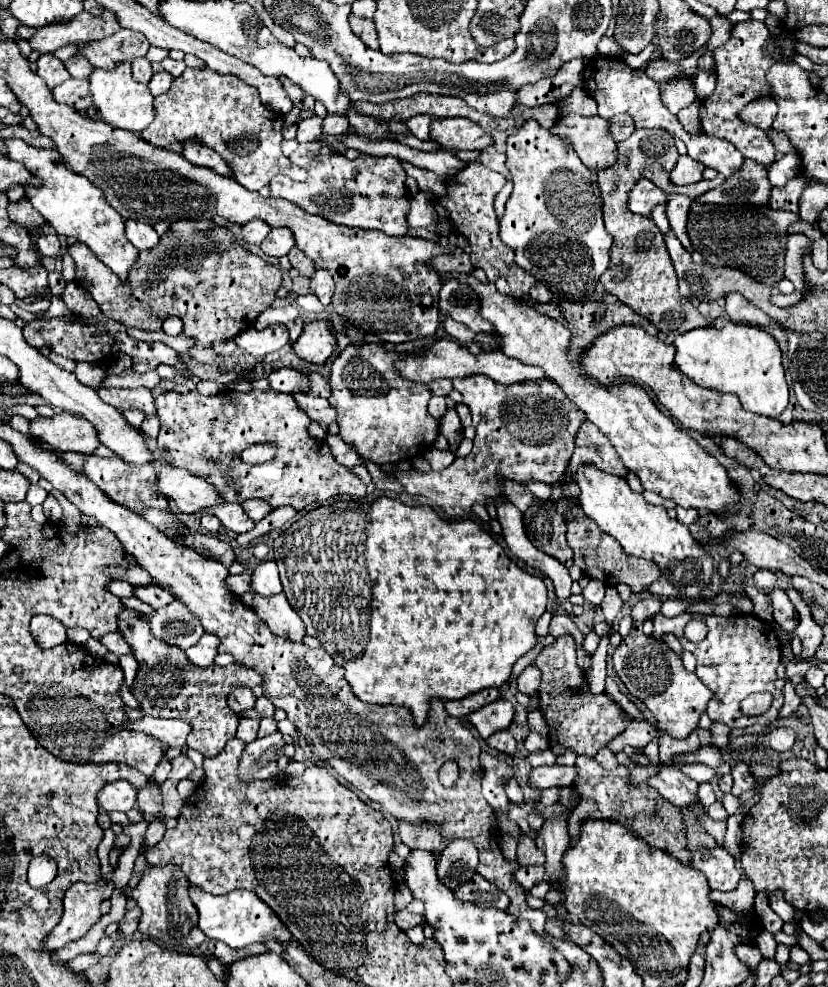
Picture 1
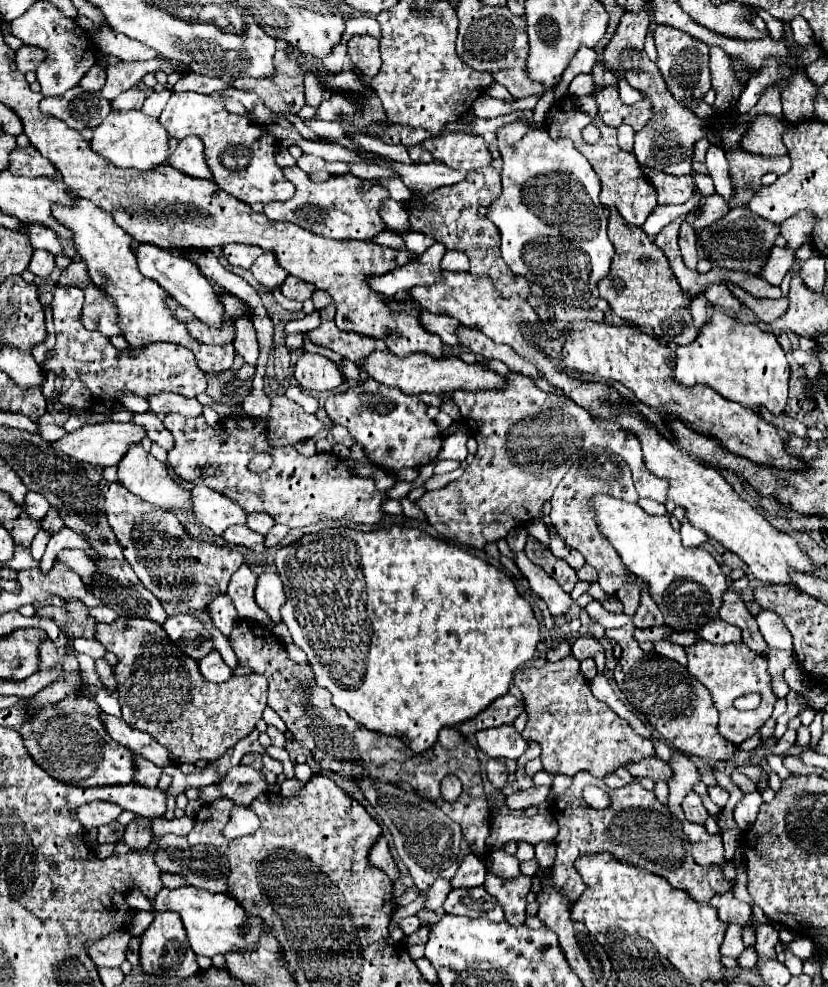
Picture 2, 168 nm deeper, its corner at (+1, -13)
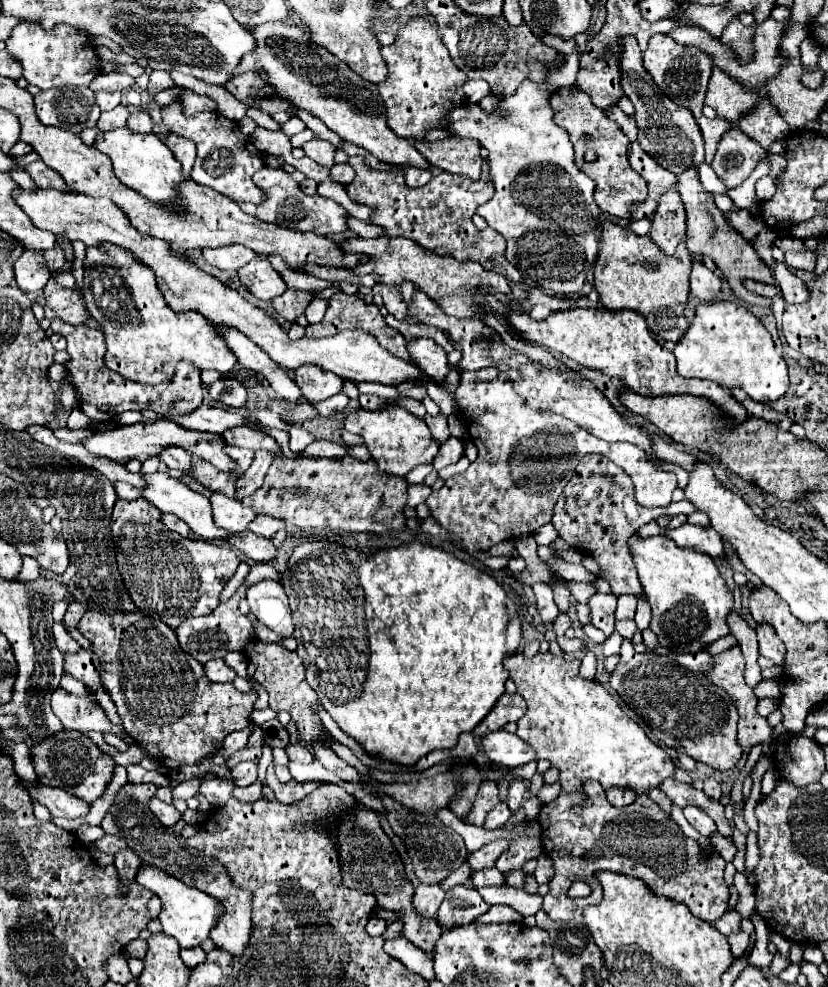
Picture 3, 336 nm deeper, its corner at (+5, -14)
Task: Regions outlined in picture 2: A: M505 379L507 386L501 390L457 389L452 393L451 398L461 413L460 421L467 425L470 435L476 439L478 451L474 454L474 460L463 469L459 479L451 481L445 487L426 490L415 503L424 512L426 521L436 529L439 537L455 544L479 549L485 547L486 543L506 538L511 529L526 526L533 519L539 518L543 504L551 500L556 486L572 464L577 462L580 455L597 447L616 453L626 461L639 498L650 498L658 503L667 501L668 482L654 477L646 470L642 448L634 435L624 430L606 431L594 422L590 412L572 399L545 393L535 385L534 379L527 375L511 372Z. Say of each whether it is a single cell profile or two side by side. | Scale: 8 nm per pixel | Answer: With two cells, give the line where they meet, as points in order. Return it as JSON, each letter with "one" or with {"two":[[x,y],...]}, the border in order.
{"A":"one"}

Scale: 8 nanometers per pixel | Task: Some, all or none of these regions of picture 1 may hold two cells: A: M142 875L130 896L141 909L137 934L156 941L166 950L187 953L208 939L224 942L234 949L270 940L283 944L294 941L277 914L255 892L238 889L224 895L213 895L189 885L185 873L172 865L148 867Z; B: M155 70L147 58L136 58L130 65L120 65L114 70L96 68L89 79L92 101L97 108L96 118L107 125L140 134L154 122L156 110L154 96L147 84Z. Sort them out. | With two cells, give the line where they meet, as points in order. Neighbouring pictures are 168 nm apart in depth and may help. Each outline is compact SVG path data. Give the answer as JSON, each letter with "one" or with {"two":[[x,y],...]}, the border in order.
{"A":{"two":[[190,885],[187,888],[187,896],[196,910],[198,916],[197,926],[207,939]]},"B":{"two":[[130,65],[132,77],[136,81],[146,84]]}}

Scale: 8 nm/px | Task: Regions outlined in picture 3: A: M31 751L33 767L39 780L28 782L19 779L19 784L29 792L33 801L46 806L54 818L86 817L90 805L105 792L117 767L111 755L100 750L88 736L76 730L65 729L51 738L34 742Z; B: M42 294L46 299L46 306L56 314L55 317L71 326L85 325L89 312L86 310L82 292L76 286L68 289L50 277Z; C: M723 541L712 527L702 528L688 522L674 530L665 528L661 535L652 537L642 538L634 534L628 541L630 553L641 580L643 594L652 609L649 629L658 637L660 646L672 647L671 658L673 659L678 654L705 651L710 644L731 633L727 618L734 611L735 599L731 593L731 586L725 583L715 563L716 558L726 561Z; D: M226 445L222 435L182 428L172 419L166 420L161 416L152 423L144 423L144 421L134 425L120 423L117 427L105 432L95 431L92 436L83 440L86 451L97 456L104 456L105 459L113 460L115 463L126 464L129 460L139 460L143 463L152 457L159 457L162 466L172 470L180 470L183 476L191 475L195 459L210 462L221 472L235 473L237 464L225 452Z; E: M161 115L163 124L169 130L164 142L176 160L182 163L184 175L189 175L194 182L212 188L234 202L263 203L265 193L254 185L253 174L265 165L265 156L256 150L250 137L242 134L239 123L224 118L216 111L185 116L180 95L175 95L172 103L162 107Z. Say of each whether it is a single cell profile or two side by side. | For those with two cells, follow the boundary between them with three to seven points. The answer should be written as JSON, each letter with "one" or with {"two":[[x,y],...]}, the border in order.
{"A":{"two":[[39,780],[48,785],[69,790],[89,805]]},"B":"one","C":{"two":[[660,535],[668,537],[680,547],[693,546],[709,554],[714,559]]},"D":{"two":[[159,457],[166,447],[174,445],[184,449],[194,459]]},"E":{"two":[[169,131],[171,130],[177,135],[188,138],[196,148],[196,156],[190,174]]}}

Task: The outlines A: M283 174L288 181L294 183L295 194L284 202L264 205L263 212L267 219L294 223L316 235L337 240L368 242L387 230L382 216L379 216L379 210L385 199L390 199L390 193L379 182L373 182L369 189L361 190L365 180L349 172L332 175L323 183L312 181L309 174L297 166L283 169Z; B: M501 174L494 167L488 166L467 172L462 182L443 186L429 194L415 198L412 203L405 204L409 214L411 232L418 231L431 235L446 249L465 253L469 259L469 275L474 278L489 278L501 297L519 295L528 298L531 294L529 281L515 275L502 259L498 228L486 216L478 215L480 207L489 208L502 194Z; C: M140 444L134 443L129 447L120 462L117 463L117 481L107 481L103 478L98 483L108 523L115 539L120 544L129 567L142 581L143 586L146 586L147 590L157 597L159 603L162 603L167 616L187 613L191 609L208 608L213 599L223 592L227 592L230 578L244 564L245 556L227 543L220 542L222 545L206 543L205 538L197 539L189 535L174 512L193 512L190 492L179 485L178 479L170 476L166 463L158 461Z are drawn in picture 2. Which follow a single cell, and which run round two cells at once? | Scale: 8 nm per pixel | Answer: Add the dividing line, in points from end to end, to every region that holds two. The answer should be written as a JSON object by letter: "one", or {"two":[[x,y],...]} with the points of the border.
{"A":"one","B":"one","C":{"two":[[116,482],[119,482],[147,502],[173,512]]}}

